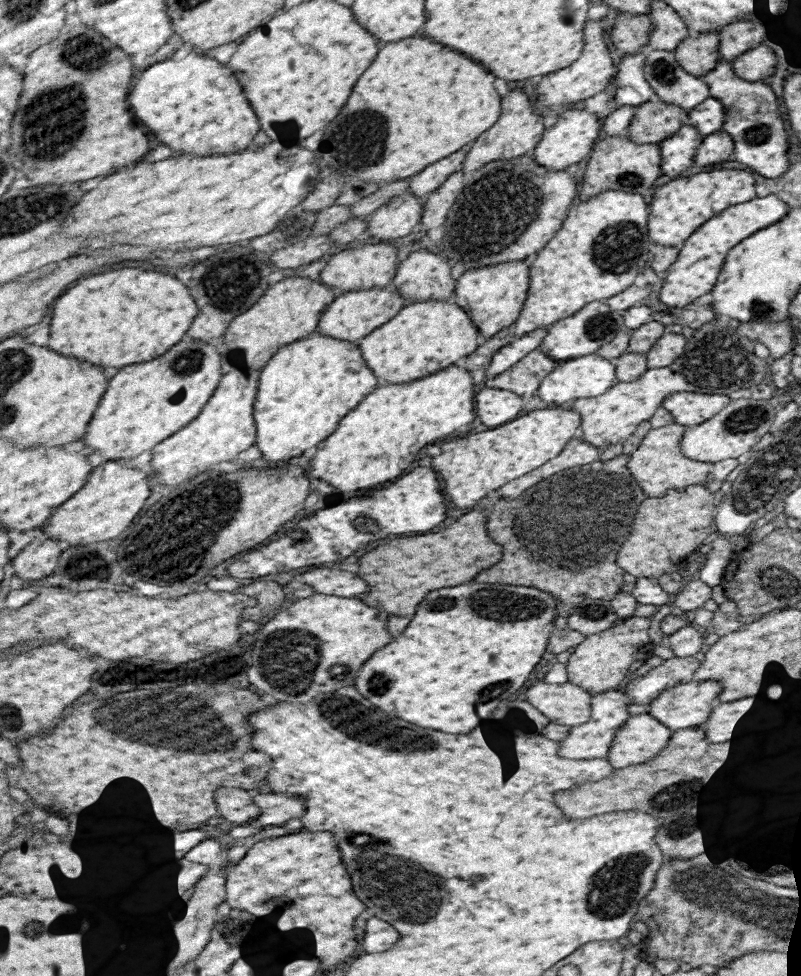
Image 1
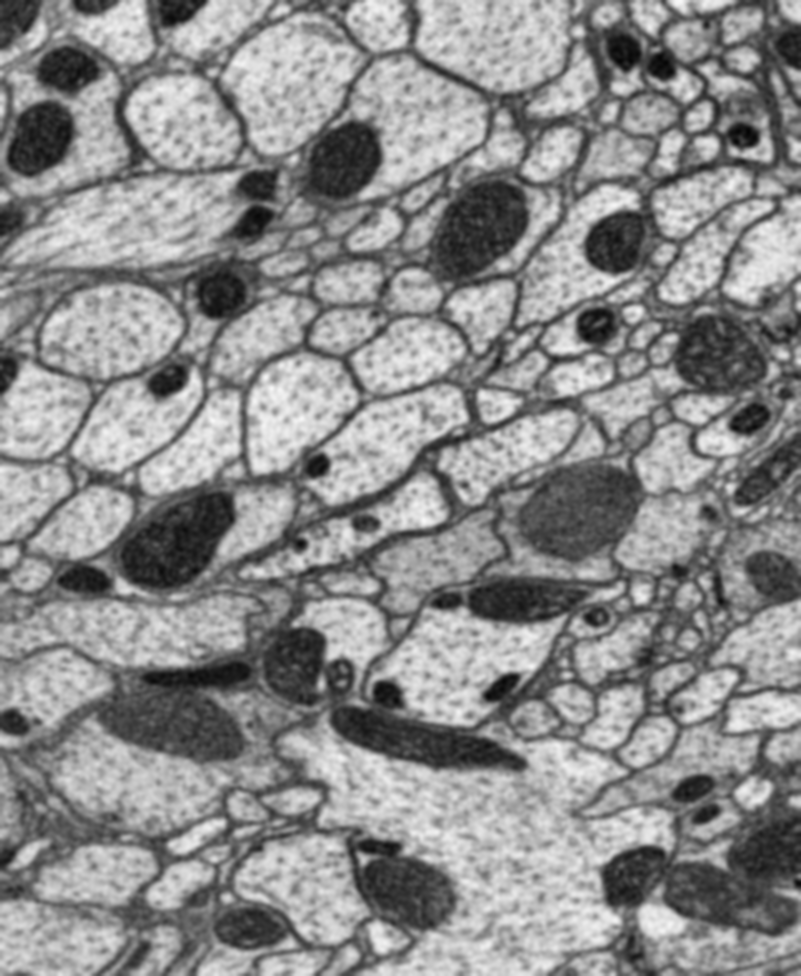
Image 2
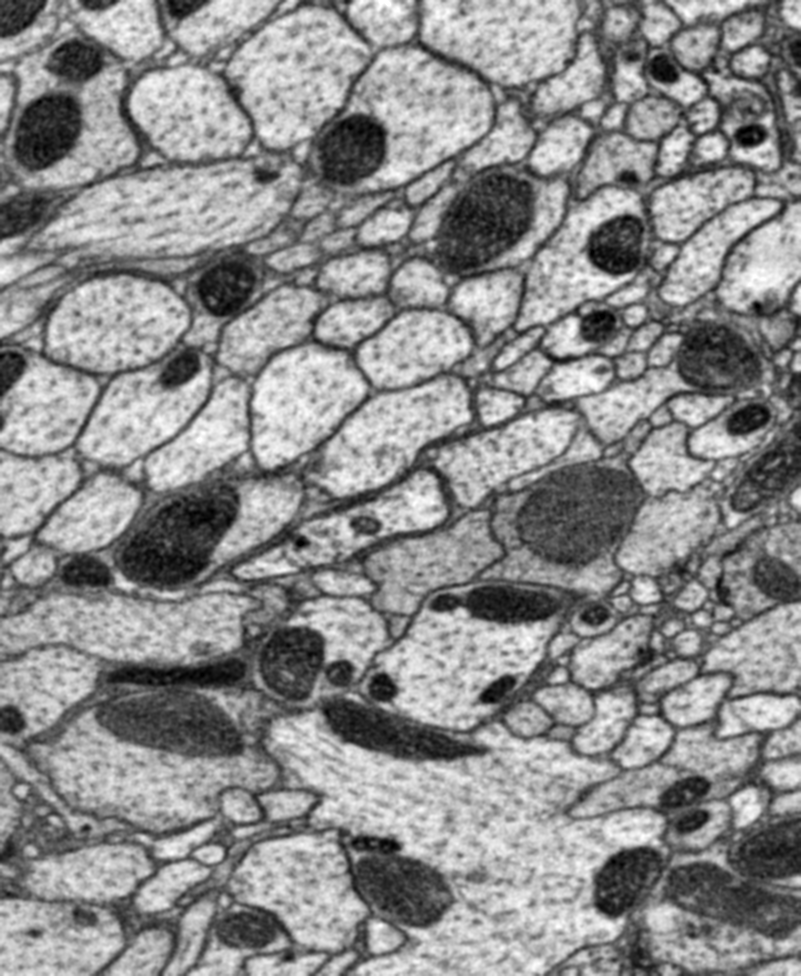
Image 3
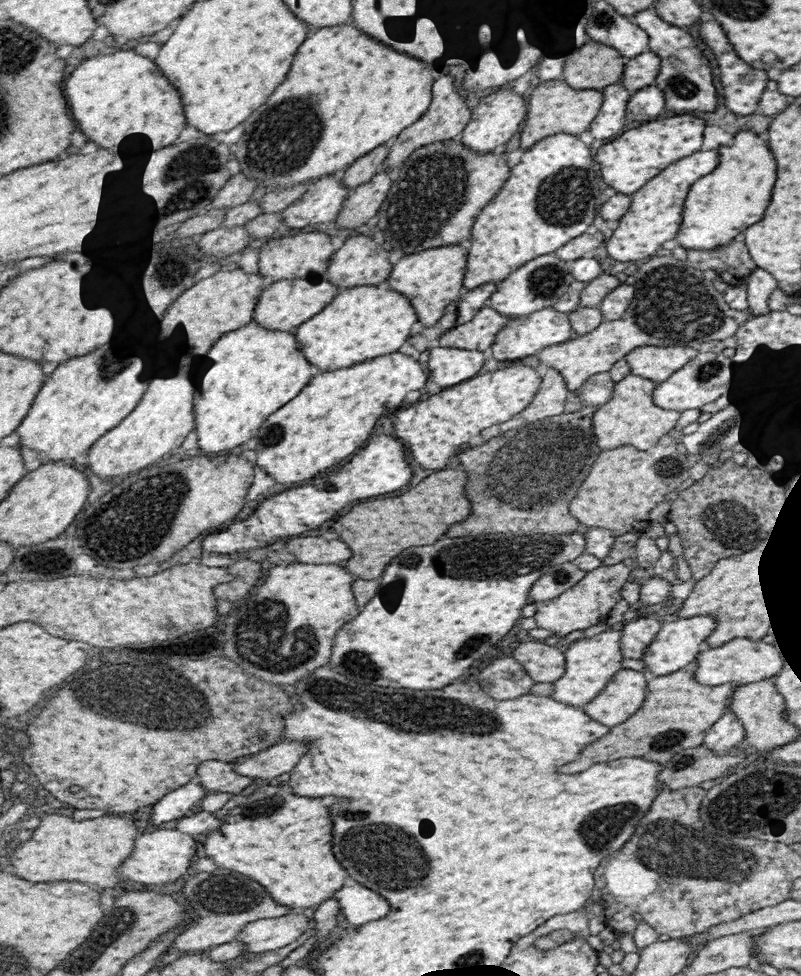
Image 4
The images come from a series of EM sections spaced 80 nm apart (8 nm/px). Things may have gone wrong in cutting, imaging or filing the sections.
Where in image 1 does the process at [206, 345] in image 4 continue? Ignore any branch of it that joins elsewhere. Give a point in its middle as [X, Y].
[292, 310]

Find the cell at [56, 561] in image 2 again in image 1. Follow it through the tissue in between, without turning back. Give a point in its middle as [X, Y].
[115, 494]

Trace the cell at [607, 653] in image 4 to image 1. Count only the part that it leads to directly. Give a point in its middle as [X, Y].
[592, 740]

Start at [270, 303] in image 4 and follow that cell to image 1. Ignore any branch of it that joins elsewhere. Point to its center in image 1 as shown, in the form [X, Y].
[353, 317]

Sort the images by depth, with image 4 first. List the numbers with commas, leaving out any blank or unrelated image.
4, 2, 3, 1

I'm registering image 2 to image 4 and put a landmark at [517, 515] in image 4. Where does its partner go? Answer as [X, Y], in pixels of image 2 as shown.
[556, 556]

